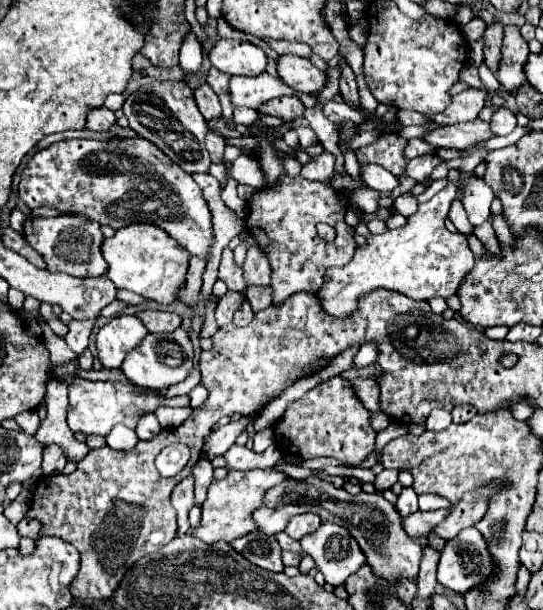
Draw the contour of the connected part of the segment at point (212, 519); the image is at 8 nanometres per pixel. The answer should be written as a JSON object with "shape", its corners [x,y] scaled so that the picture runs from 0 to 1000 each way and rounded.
{"shape":[[[506,766],[462,769],[462,772],[422,769],[422,775],[418,775],[414,785],[389,792],[385,808],[381,808],[381,818],[374,825],[370,857],[355,870],[355,877],[366,880],[366,884],[374,884],[378,890],[400,890],[400,887],[425,890],[429,884],[477,867],[462,844],[466,844],[466,838],[473,831],[481,831],[488,808],[495,802],[503,802],[510,792],[517,792],[521,785],[529,785],[529,779],[521,772],[510,772]]]}

